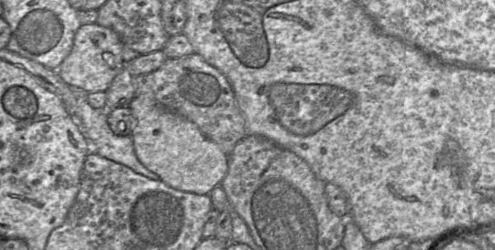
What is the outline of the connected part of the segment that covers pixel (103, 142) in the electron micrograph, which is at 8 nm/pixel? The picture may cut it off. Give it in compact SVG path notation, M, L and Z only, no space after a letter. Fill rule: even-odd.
M72 88L75 94L75 114L72 119L79 131L91 143L92 150L101 157L127 166L134 172L152 180L159 176L148 170L137 158L131 135L115 134L107 122L107 109L98 110L90 106L87 92Z

